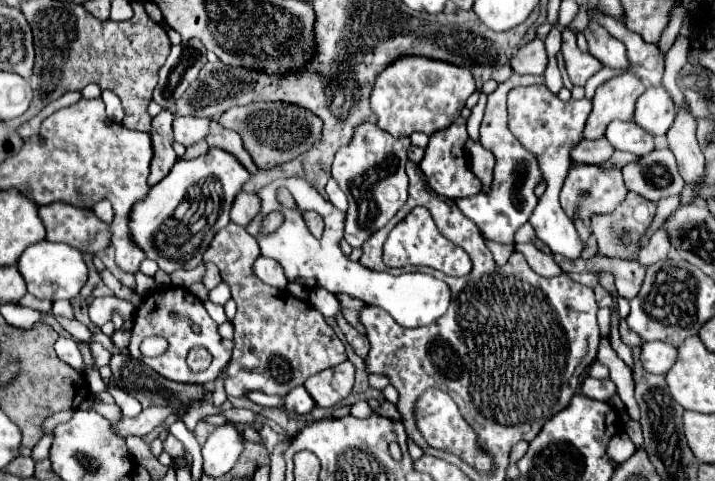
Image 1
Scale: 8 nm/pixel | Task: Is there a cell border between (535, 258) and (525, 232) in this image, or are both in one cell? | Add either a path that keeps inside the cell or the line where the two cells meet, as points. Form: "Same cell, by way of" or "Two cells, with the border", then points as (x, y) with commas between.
Two cells, with the border (514, 244), (523, 244), (526, 242), (532, 243), (533, 245), (535, 245), (535, 247), (537, 247), (537, 249), (540, 249), (542, 252), (545, 251)

